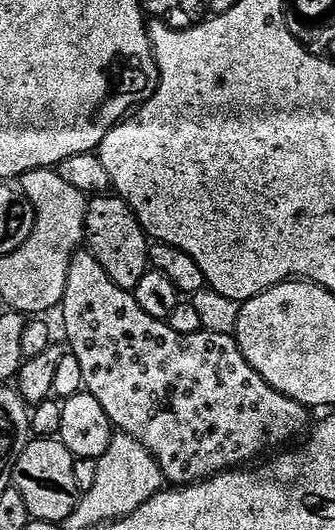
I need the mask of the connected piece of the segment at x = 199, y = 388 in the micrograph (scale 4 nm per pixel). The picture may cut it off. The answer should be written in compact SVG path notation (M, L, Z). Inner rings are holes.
M79 251L75 253L71 260L71 265L68 267L67 286L60 304L61 311L62 321L66 324L66 337L70 340L68 349L80 361L85 392L91 393L99 401L100 407L104 407L104 415L108 415L108 419L113 423L115 430L124 432L129 437L135 437L139 443L150 450L151 455L160 467L163 478L171 486L196 485L199 481L206 480L207 477L215 477L217 473L225 473L231 469L245 466L247 463L253 462L250 460L257 453L264 452L269 445L278 445L281 441L292 440L293 437L299 436L298 438L301 438L311 428L311 410L305 405L288 399L288 395L272 388L244 359L237 340L231 334L203 331L192 335L180 335L180 331L172 331L170 324L148 315L144 311L144 307L140 307L140 303L136 303L131 290L116 287L116 283L112 283L112 279L108 279L104 267L100 267L100 263L89 251Z

